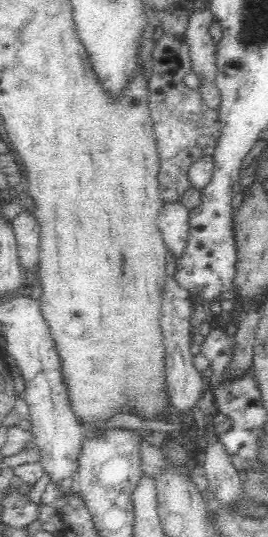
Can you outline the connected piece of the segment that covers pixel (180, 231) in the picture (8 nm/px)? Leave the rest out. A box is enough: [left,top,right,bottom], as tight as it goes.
[158,201,189,258]

